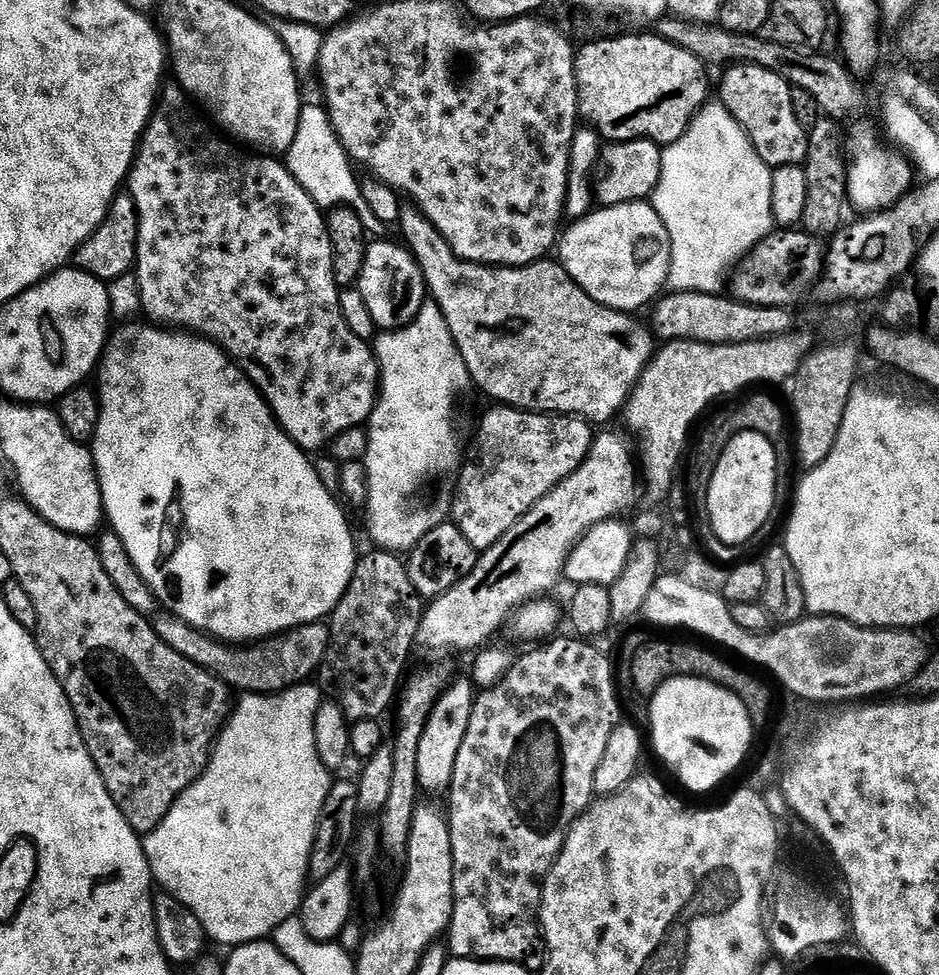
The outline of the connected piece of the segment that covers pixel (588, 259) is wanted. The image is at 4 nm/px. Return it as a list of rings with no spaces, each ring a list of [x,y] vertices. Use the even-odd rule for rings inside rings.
[[[651,203],[630,204],[626,211],[616,210],[609,216],[612,217],[605,222],[604,228],[597,232],[578,228],[570,231],[568,237],[566,234],[558,248],[559,259],[568,277],[594,303],[613,314],[632,314],[628,312],[636,312],[647,304],[647,308],[655,305],[669,287],[672,243],[668,241],[662,218],[658,218]]]

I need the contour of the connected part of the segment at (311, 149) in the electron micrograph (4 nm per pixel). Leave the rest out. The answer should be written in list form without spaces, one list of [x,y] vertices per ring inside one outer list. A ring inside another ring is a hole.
[[[320,115],[319,120],[316,120],[313,122],[312,125],[308,124],[308,122],[303,123],[301,125],[301,131],[300,131],[300,142],[302,146],[302,174],[300,173],[300,181],[304,189],[306,189],[308,196],[311,198],[313,203],[315,205],[322,209],[322,210],[333,210],[337,207],[348,207],[351,208],[354,212],[356,212],[357,215],[365,215],[367,213],[367,203],[363,199],[363,193],[362,193],[362,186],[359,185],[353,172],[354,168],[351,163],[351,160],[349,160],[348,155],[345,153],[344,148],[340,144],[340,140],[336,136],[336,132],[332,128],[332,124],[329,122],[327,115]]]

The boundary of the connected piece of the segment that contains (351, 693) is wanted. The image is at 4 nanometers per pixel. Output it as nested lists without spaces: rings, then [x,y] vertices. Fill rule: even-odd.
[[[376,550],[373,553],[373,556],[368,556],[361,564],[359,561],[355,565],[352,581],[348,587],[348,601],[340,608],[344,614],[346,612],[350,614],[346,624],[348,636],[352,636],[354,632],[364,632],[364,638],[376,636],[380,640],[366,638],[360,640],[360,644],[358,642],[350,644],[348,658],[334,673],[334,680],[342,680],[342,698],[334,698],[334,703],[340,708],[348,706],[345,712],[368,712],[368,720],[379,720],[384,716],[383,712],[388,707],[391,709],[397,699],[398,689],[405,679],[404,667],[408,664],[408,655],[411,654],[412,647],[416,648],[418,644],[417,636],[426,604],[416,592],[408,576],[407,567],[401,562],[399,564],[396,561],[399,559],[395,555],[383,550]],[[354,648],[364,648],[364,650],[354,650]],[[352,666],[354,670],[356,668],[358,670],[352,672]],[[374,686],[380,686],[380,692],[374,690]]]

